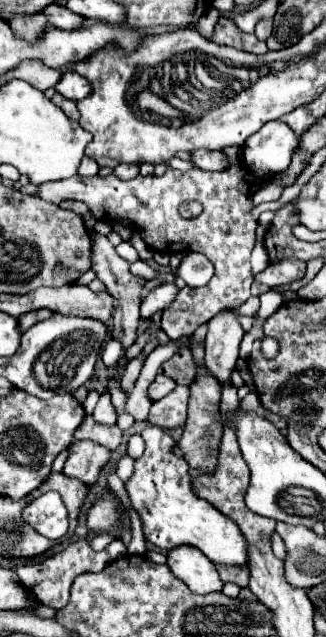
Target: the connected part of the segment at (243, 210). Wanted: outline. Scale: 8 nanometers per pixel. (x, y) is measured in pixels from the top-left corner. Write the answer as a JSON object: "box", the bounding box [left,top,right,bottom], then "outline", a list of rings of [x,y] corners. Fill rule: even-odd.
{"box":[39,146,265,340],"outline":[[[229,146],[223,148],[223,154],[229,158],[229,166],[223,172],[205,172],[205,170],[167,170],[163,176],[137,176],[133,180],[119,180],[117,176],[75,176],[61,182],[47,182],[39,186],[39,198],[61,204],[63,200],[79,200],[85,202],[91,214],[97,220],[119,220],[129,218],[133,228],[143,234],[143,240],[149,248],[168,254],[176,250],[187,252],[201,252],[205,254],[211,264],[215,266],[215,276],[207,286],[189,288],[185,286],[175,302],[163,310],[161,330],[171,338],[177,340],[181,336],[191,336],[197,326],[209,322],[219,310],[231,308],[237,310],[251,294],[251,264],[249,256],[255,248],[255,232],[257,232],[257,218],[251,216],[253,210],[253,194],[265,184],[265,180],[249,174],[249,168],[239,158],[241,148]],[[255,180],[255,186],[253,182]],[[197,200],[203,204],[203,212],[199,218],[191,222],[183,220],[177,212],[181,202]]]}

